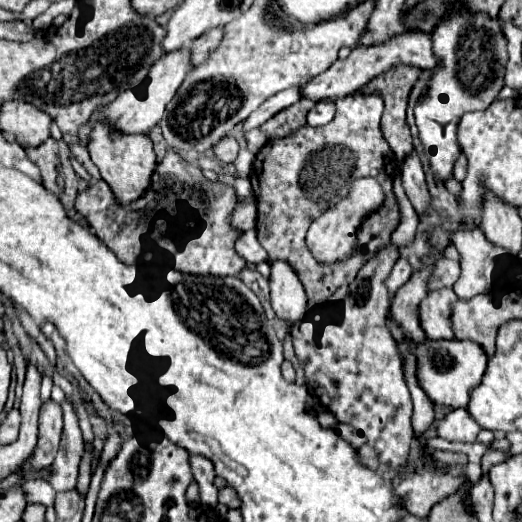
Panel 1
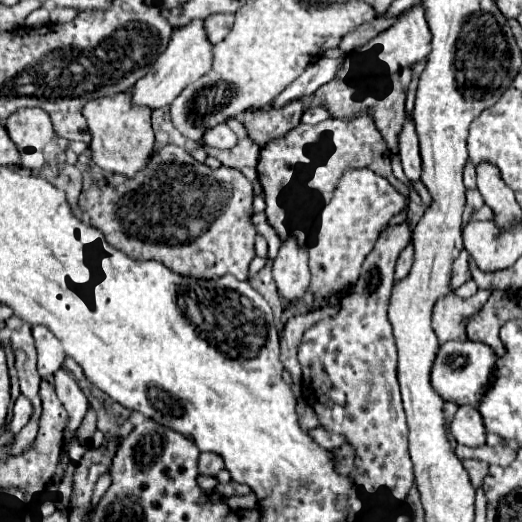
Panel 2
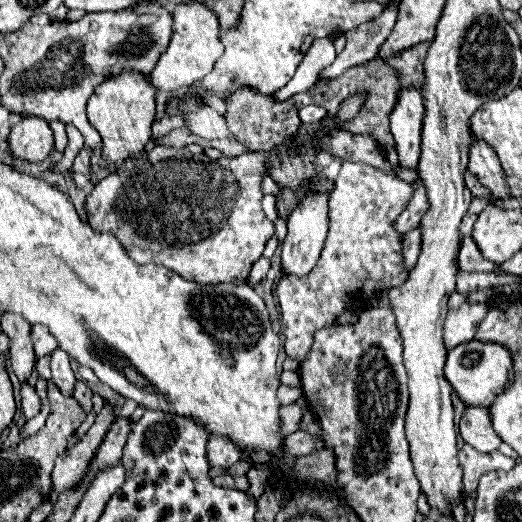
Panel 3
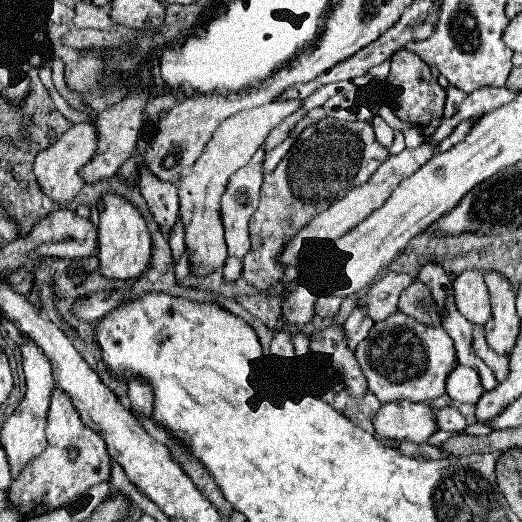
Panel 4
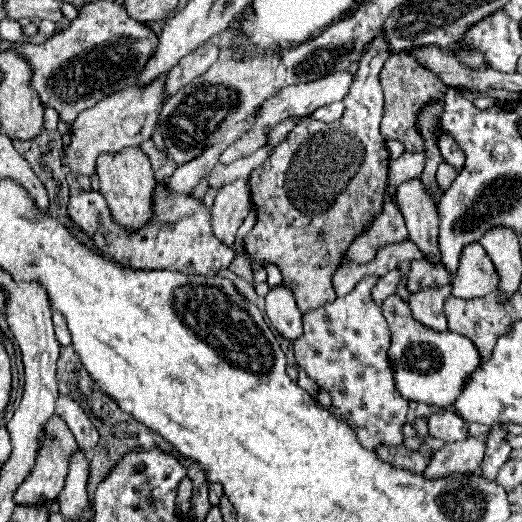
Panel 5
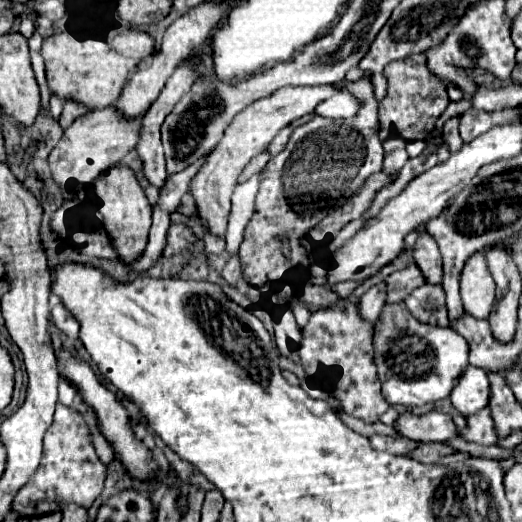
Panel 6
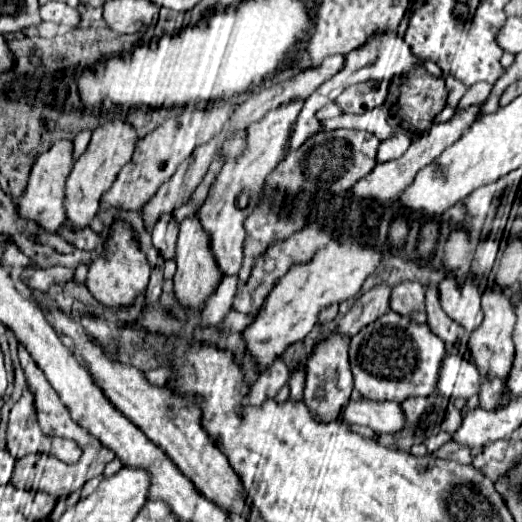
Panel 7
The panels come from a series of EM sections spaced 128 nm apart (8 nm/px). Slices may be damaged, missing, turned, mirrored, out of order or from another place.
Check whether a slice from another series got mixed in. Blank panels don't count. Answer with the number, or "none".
none

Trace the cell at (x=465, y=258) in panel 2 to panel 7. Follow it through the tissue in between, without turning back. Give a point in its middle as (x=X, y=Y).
(x=371, y=306)

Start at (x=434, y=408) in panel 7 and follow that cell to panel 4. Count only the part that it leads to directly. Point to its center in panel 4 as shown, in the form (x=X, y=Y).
(x=452, y=420)

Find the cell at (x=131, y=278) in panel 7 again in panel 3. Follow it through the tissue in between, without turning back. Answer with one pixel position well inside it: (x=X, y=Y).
(x=122, y=110)

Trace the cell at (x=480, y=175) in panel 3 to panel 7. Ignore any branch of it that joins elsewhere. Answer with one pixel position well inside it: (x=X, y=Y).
(x=491, y=345)

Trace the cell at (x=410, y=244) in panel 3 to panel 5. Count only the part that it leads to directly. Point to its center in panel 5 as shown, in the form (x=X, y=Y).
(x=388, y=285)

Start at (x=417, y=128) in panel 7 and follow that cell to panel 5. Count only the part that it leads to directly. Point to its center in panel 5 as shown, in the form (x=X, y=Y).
(x=408, y=86)

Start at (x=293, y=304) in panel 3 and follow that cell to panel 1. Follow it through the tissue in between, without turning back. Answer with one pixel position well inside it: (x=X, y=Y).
(x=334, y=237)

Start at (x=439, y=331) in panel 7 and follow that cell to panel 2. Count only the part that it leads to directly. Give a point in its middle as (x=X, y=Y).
(x=409, y=145)

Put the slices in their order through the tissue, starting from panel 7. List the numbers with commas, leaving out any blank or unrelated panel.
7, 4, 6, 5, 1, 2, 3

